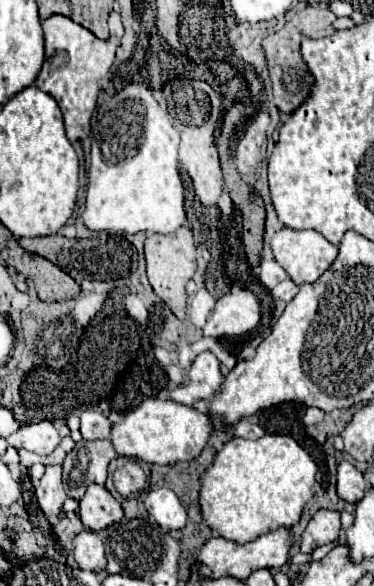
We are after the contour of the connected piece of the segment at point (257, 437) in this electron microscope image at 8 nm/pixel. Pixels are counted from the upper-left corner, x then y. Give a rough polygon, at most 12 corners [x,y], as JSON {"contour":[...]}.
{"contour":[[243,418],[201,476],[203,522],[251,542],[299,522],[317,464]]}

